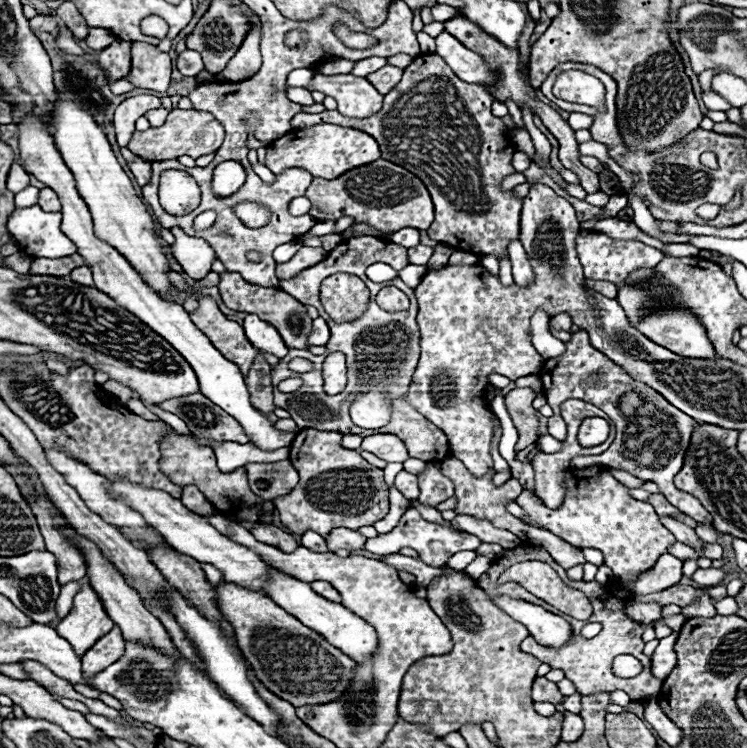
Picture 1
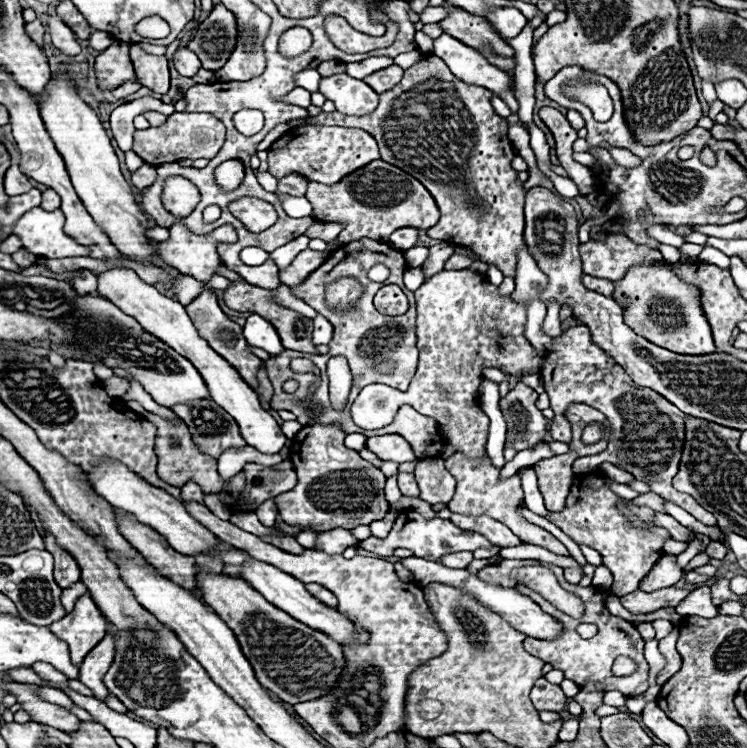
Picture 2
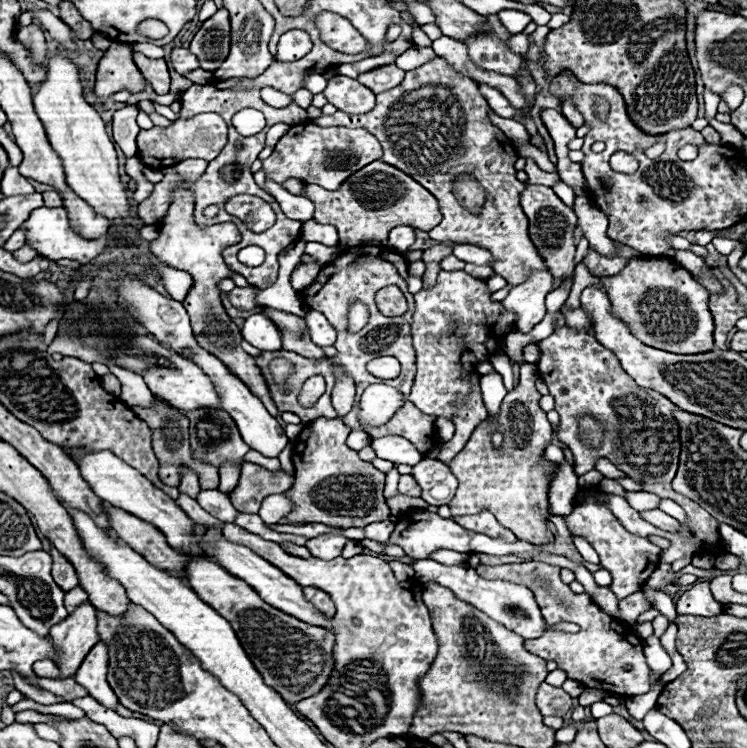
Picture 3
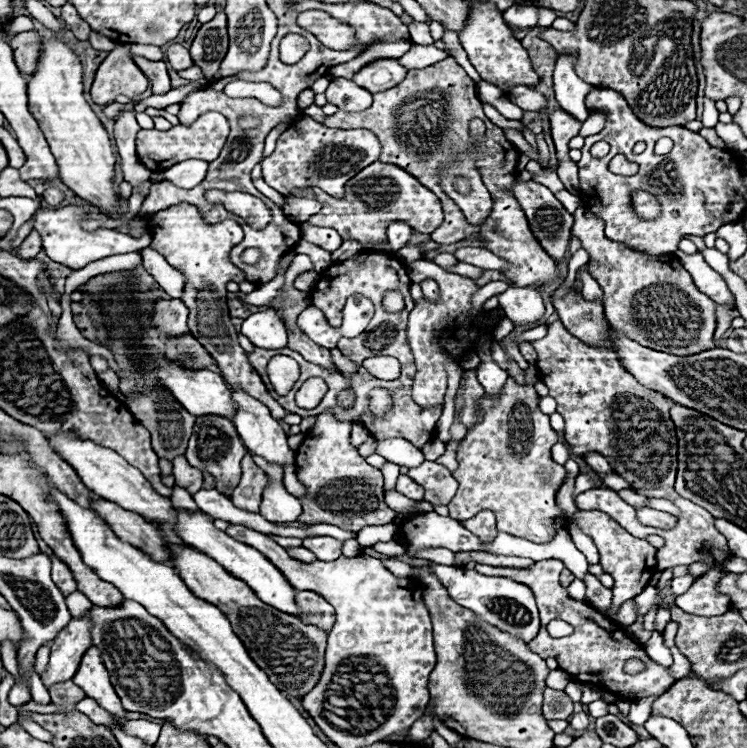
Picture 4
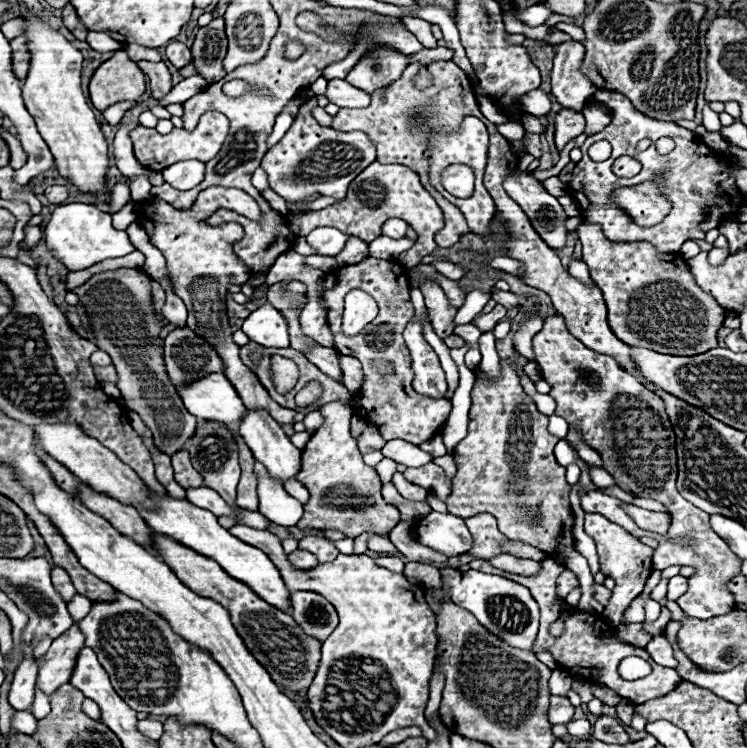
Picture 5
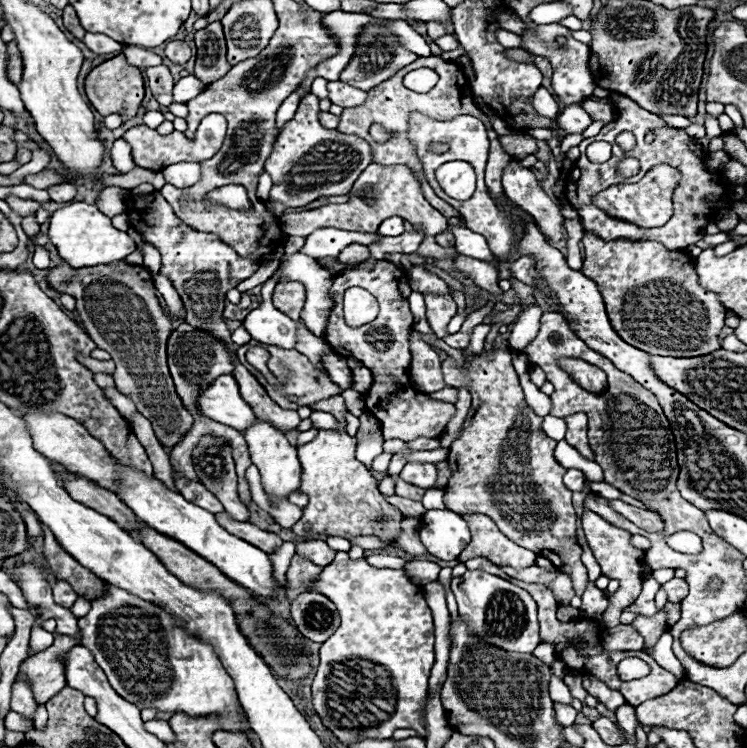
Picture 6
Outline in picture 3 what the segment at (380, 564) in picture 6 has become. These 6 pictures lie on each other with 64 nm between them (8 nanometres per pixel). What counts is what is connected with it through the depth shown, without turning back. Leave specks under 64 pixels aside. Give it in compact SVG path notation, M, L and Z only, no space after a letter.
M388 562L390 564L390 568L392 568L392 572L396 574L396 578L398 580L408 580L408 578L412 578L414 576L414 570L412 570L412 566L410 564L404 564L404 562Z

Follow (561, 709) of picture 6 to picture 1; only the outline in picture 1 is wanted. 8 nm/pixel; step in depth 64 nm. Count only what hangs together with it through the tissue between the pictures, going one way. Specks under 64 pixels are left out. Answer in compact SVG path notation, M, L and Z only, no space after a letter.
M544 676L534 680L534 688L532 688L532 700L534 702L550 702L550 704L562 704L564 696L560 694L558 686L550 680L546 680Z

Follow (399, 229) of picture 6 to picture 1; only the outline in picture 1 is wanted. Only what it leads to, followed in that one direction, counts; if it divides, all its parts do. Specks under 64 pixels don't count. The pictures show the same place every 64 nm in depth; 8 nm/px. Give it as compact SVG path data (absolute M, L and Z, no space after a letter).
M402 228L402 230L398 230L398 232L392 234L390 242L400 244L400 246L404 246L404 248L412 248L412 246L418 246L420 234L418 234L416 228Z

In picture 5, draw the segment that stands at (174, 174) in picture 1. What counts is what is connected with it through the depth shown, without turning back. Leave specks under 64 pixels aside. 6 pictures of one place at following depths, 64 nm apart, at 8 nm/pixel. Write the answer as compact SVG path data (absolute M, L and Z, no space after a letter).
M213 186L199 194L199 198L190 210L176 210L170 204L164 204L162 200L150 200L150 202L138 202L136 204L136 218L150 236L150 242L164 254L166 258L166 272L174 282L174 292L184 300L188 308L188 322L198 336L204 336L216 352L222 356L226 364L226 376L238 390L240 398L244 400L246 408L250 410L268 410L268 414L278 424L294 424L294 410L282 408L276 404L266 388L260 384L256 374L242 364L240 360L240 346L232 340L232 330L226 316L226 294L232 284L244 284L252 270L238 260L238 256L232 250L232 242L236 242L242 236L242 228L238 224L224 224L224 226L206 226L202 220L206 219L218 208L226 208L232 212L238 212L250 220L260 220L262 212L257 202L244 191L237 188Z

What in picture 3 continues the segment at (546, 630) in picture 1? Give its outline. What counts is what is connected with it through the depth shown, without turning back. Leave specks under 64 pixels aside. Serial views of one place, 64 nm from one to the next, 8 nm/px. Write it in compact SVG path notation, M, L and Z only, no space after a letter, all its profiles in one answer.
M430 558L416 560L412 564L412 568L416 570L416 578L436 580L438 584L450 588L456 594L458 600L474 604L474 608L480 608L486 616L492 616L492 620L496 620L498 624L504 624L508 630L520 634L526 640L528 638L538 638L546 630L546 624L544 624L540 608L534 600L534 594L522 584L512 584L512 582L504 582L504 580L486 580L486 578L478 576L474 568L444 566L444 564L438 564L438 562L430 560Z

